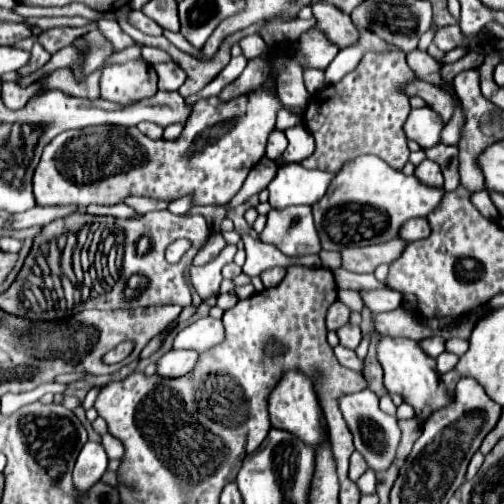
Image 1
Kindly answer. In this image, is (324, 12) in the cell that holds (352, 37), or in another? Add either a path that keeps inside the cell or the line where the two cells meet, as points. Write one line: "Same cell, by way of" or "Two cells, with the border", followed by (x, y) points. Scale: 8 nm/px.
Same cell, by way of (336, 29)

